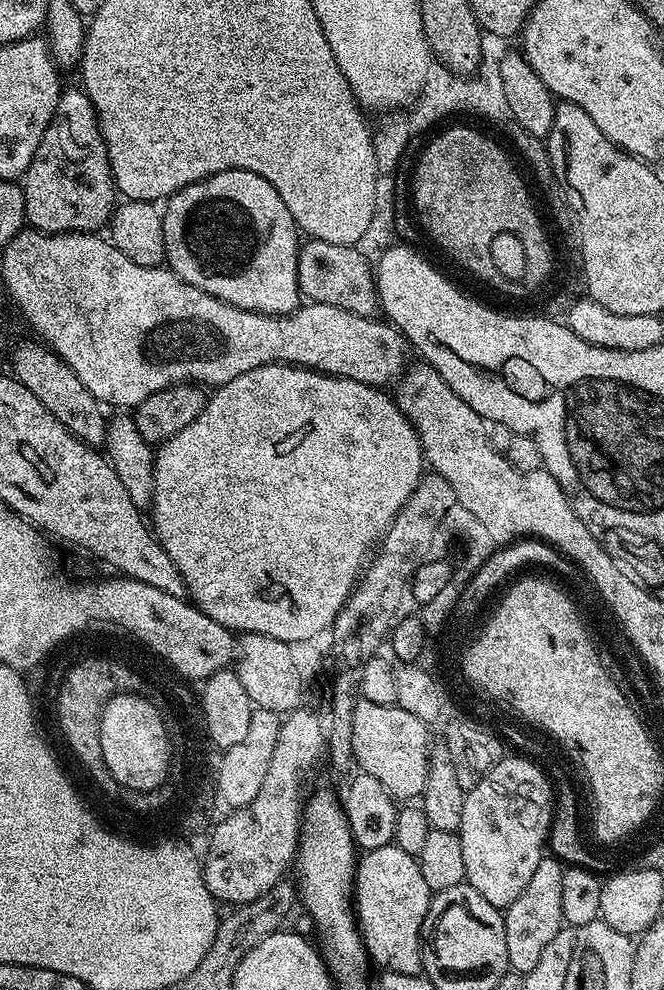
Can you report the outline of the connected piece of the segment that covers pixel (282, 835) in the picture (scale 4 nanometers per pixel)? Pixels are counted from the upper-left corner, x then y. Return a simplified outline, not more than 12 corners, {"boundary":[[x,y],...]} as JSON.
{"boundary":[[307,707],[283,717],[258,794],[226,817],[208,861],[213,900],[281,883],[306,791],[326,756]]}

